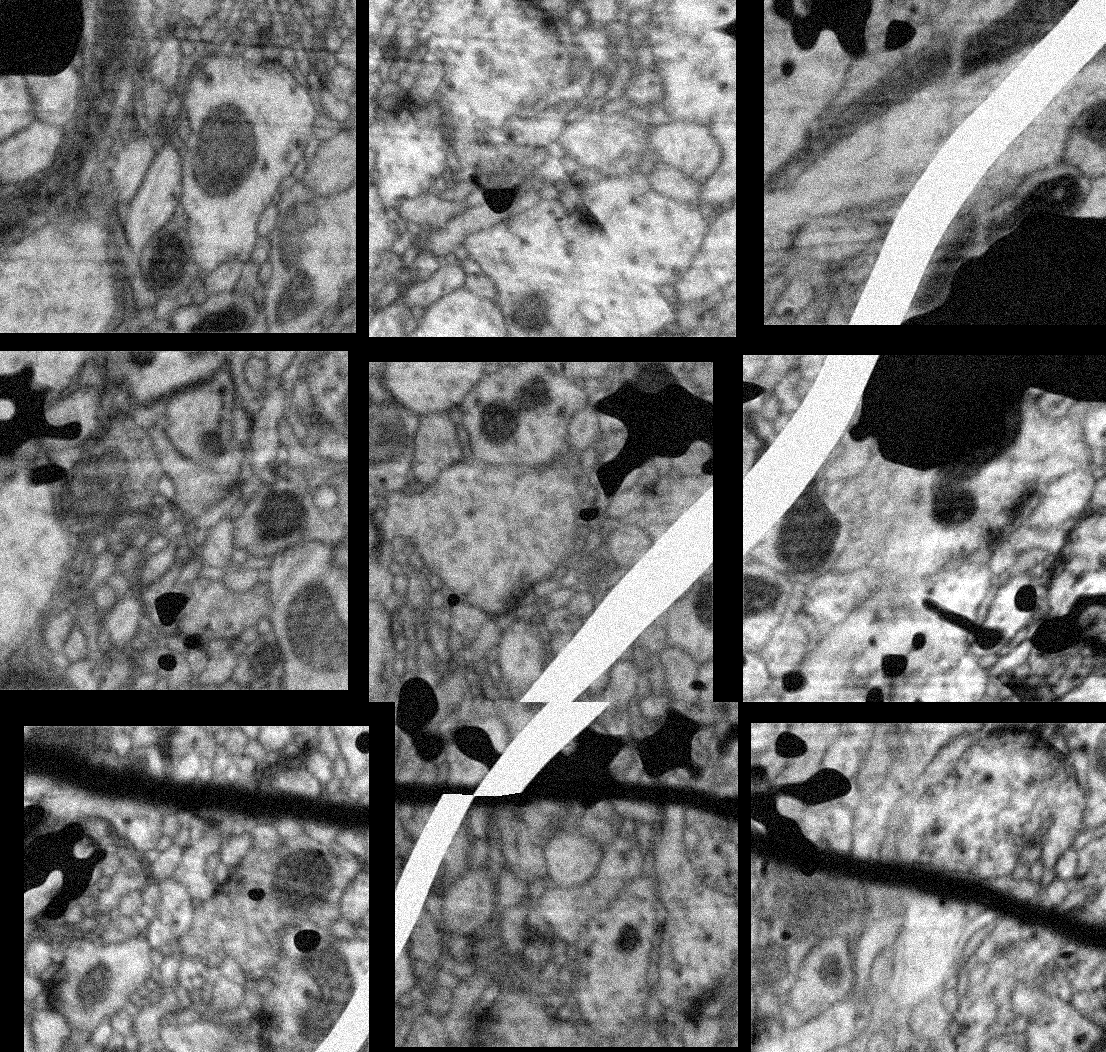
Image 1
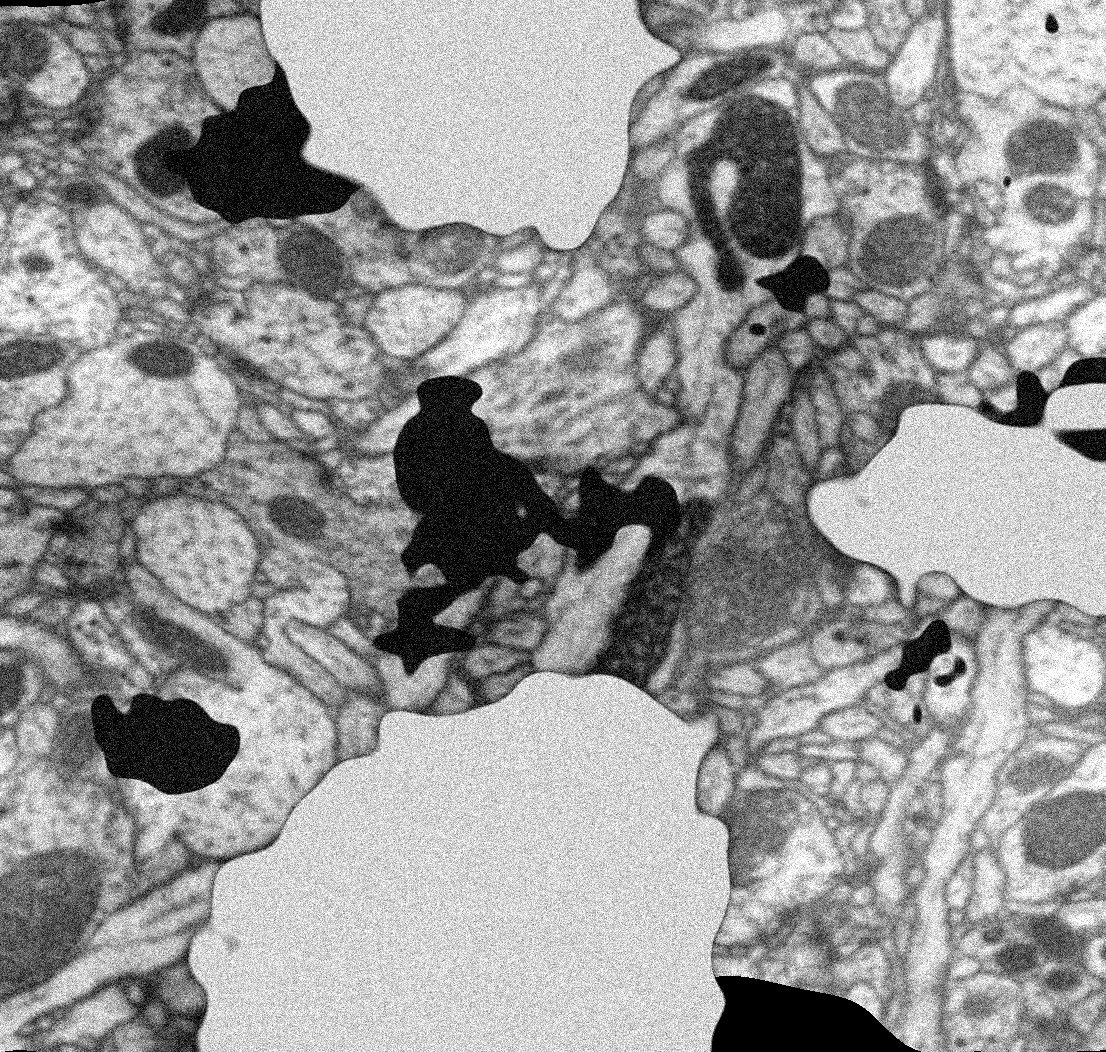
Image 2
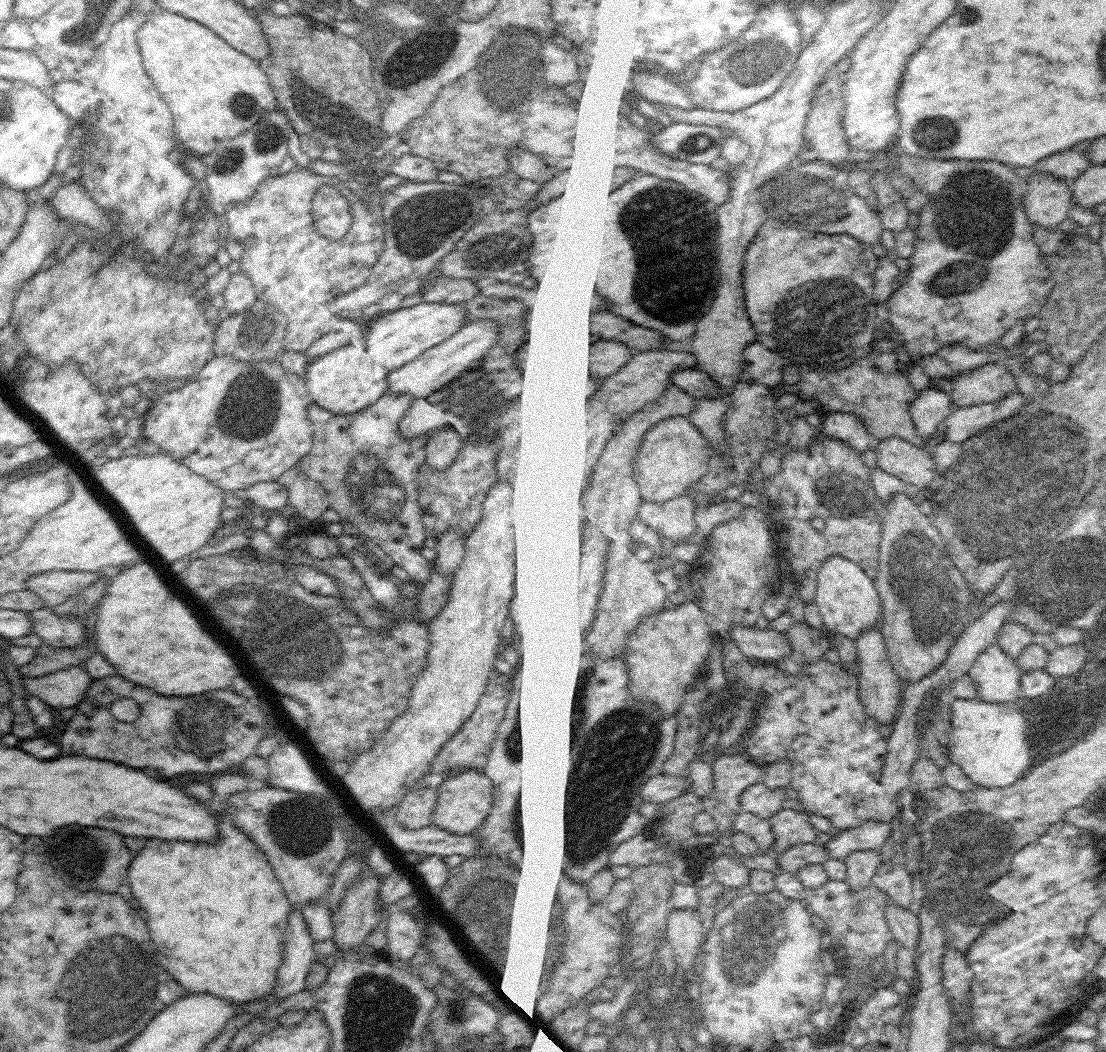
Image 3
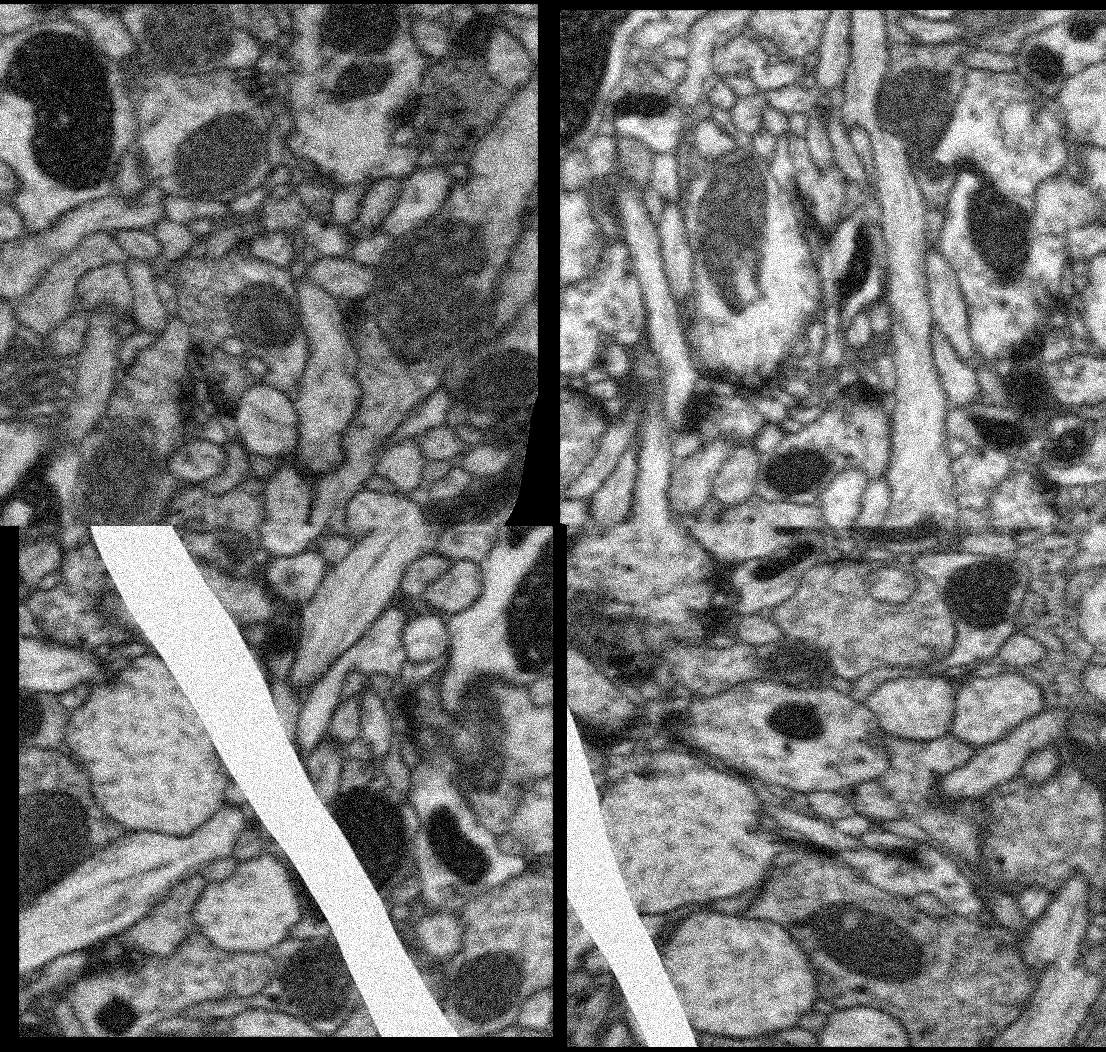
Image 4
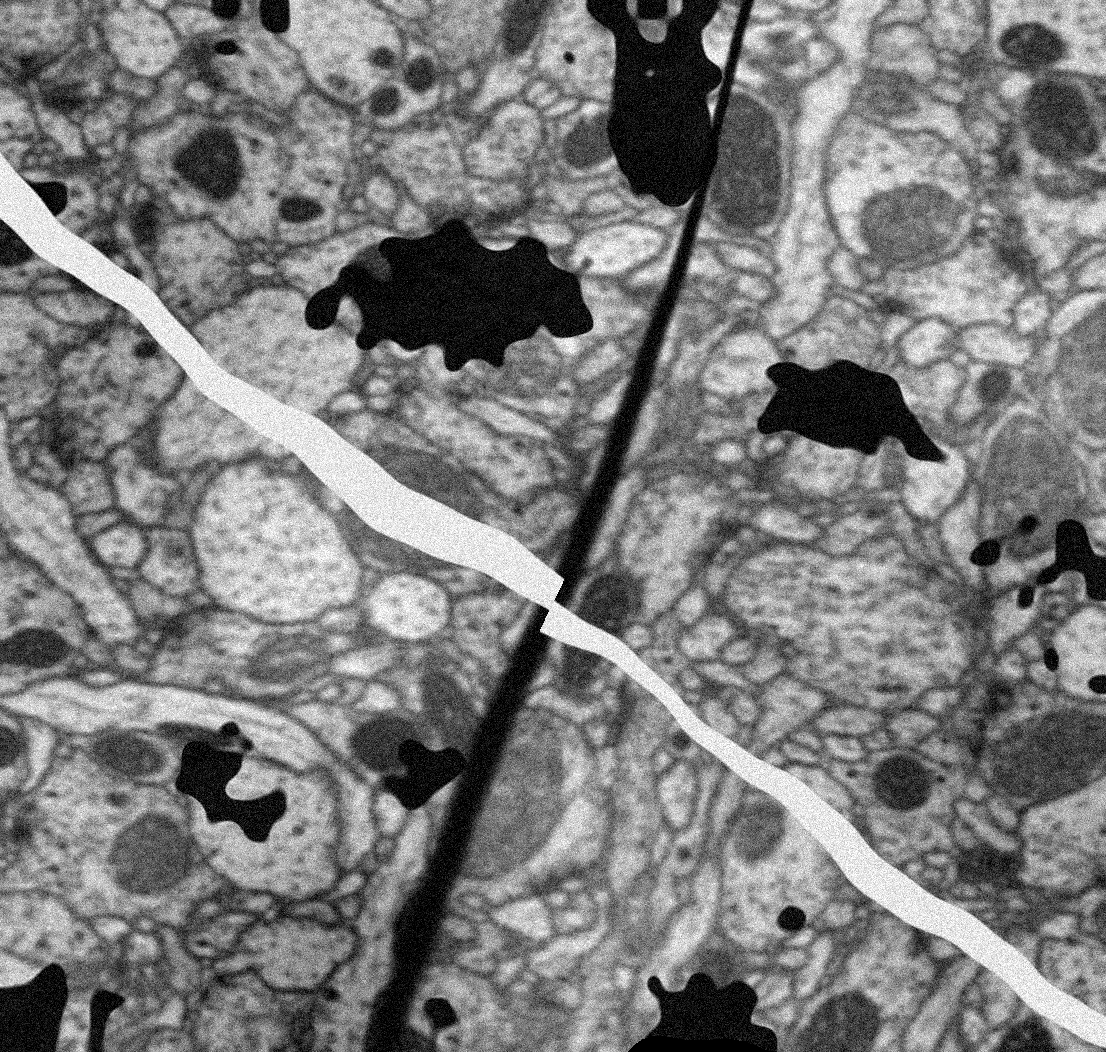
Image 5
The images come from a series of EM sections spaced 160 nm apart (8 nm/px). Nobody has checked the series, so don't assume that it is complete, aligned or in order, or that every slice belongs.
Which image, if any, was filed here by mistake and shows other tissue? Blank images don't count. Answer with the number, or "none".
1

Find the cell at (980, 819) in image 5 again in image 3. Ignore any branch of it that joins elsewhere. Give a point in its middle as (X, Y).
(906, 926)

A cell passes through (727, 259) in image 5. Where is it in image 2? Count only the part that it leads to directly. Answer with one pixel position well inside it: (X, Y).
(666, 229)

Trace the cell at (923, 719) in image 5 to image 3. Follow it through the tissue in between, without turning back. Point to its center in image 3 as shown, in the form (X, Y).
(861, 867)

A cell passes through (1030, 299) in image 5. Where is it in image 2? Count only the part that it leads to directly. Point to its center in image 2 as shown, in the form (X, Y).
(1063, 300)

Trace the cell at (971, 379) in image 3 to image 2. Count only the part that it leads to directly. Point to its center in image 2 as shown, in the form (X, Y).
(1030, 350)

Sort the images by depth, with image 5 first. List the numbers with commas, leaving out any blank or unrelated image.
5, 3, 4, 2

